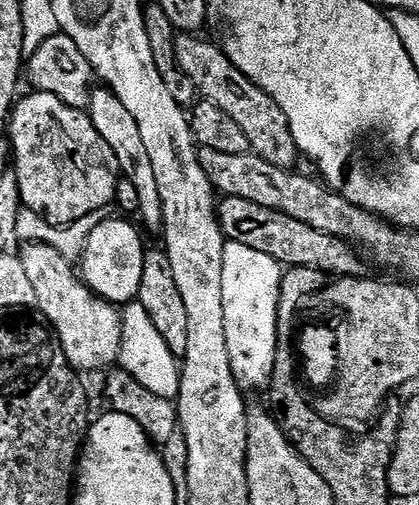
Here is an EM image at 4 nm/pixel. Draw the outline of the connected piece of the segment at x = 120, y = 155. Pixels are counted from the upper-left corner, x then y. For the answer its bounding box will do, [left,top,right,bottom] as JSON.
[86,87,164,234]

